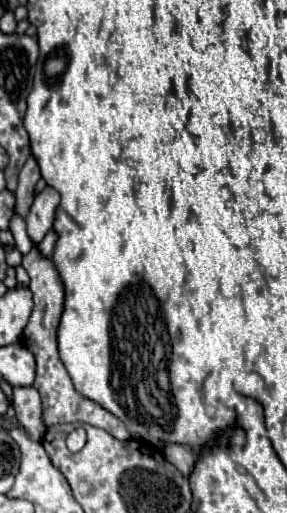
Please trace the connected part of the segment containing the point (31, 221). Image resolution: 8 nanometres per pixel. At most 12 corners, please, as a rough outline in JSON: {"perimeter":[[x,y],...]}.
{"perimeter":[[46,186],[26,218],[28,236],[42,242],[52,228],[60,194]]}

